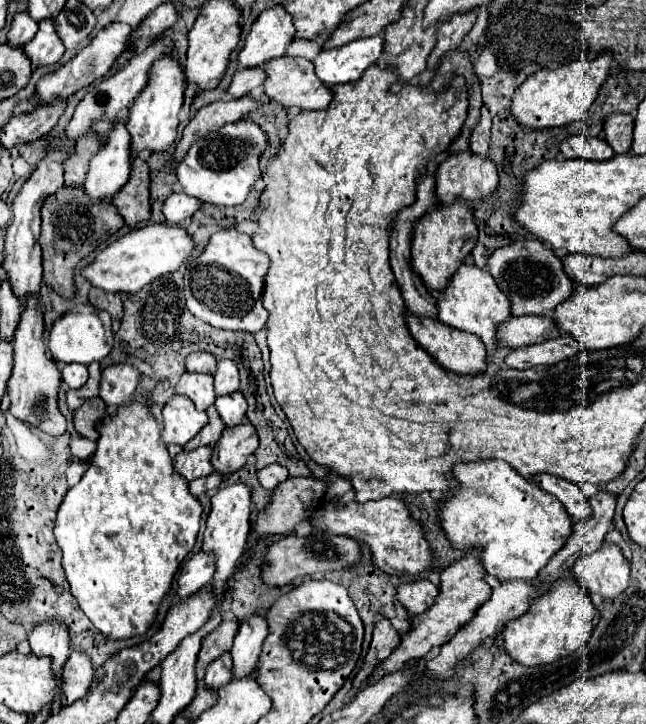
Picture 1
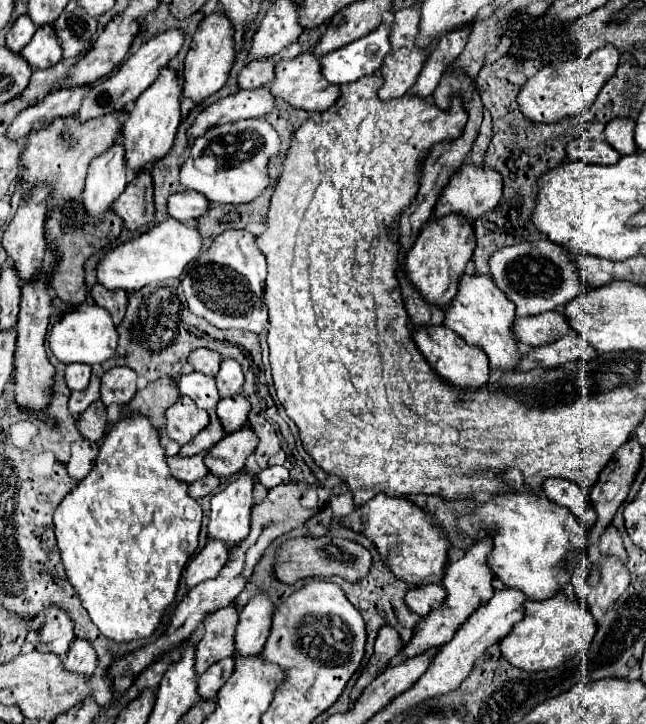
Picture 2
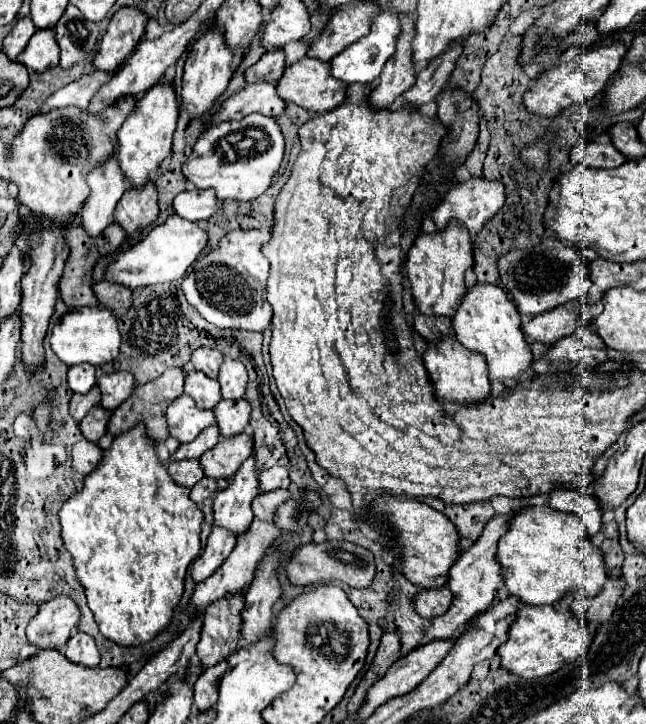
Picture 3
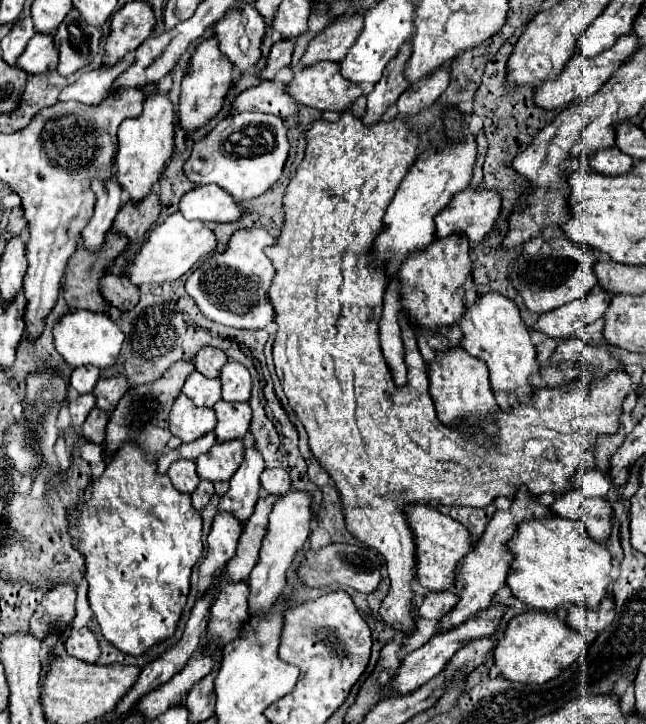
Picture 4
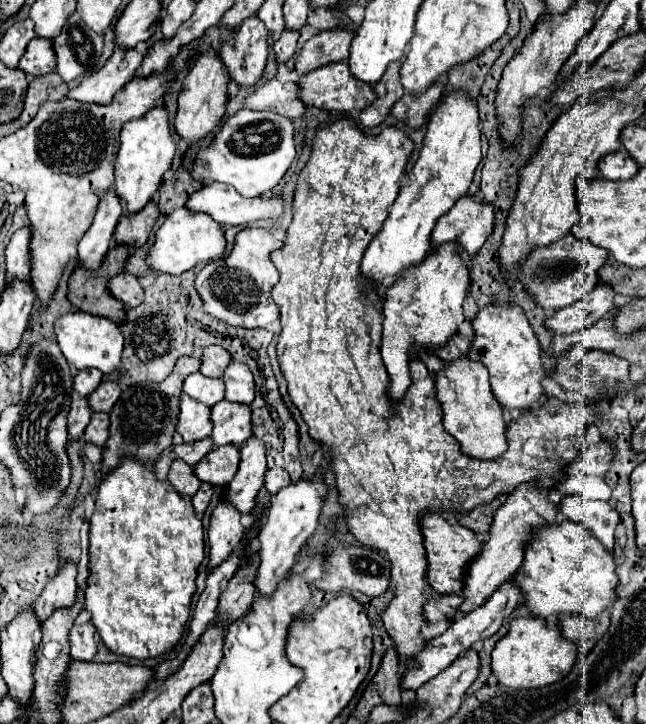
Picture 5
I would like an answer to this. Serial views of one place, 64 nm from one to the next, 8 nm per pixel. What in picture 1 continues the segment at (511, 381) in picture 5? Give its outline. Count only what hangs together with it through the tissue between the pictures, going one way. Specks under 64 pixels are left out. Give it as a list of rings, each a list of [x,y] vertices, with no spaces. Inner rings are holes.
[[[466,264],[460,266],[458,272],[452,276],[450,286],[440,294],[434,292],[434,298],[438,300],[438,310],[440,310],[438,320],[440,322],[444,322],[456,330],[478,336],[484,342],[488,352],[504,348],[498,342],[496,334],[498,334],[498,328],[512,316],[510,300],[504,296],[504,292],[500,292],[496,288],[494,278],[486,270],[482,270],[478,266],[466,266]]]

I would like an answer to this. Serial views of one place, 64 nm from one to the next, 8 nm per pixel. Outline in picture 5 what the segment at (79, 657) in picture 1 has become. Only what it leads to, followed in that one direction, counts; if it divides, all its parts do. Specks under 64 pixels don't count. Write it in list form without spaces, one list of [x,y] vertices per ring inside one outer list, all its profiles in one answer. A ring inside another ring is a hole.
[[[86,622],[86,624],[76,624],[70,630],[70,654],[78,662],[90,662],[96,654],[96,640],[94,640],[96,628]]]

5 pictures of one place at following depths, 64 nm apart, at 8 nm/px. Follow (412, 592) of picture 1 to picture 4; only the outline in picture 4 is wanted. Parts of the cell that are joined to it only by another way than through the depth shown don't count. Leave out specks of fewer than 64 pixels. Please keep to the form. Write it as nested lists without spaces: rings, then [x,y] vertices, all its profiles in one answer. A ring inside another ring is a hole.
[[[450,590],[446,592],[428,592],[424,602],[418,608],[418,614],[428,620],[442,620],[454,606],[458,604],[458,596]]]

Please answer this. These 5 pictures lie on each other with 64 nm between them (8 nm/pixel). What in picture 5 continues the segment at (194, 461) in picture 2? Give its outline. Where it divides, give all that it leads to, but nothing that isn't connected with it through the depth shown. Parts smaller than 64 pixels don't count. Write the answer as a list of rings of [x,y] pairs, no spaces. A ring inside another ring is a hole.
[[[174,460],[168,472],[168,482],[176,488],[180,496],[194,496],[200,488],[200,480],[194,476],[192,466],[188,466],[184,460]]]

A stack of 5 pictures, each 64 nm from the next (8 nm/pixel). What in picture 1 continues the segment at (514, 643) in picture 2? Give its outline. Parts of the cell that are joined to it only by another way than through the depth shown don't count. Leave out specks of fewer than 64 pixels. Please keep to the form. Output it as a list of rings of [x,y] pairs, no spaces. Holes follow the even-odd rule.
[[[602,546],[576,562],[574,576],[590,594],[598,592],[602,600],[612,600],[626,590],[630,564],[624,560],[618,546]],[[574,578],[556,580],[554,588],[546,596],[538,596],[532,600],[528,612],[518,620],[512,620],[502,632],[504,650],[510,658],[522,666],[544,666],[554,664],[556,660],[576,652],[582,644],[586,644],[594,632],[594,616],[596,610],[590,602],[588,592],[574,584]]]

